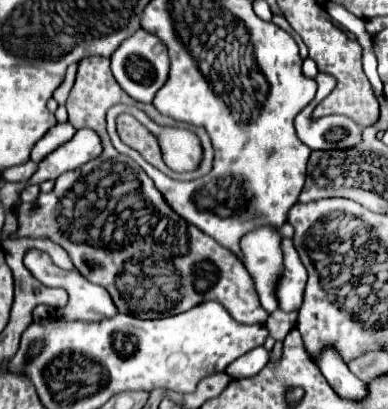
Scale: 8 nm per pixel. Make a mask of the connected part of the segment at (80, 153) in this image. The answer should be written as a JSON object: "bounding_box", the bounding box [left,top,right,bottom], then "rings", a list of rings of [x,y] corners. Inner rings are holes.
{"bounding_box":[28,128,102,184],"rings":[[[90,128],[78,130],[72,140],[68,140],[66,144],[56,148],[52,154],[48,154],[38,164],[38,170],[36,170],[34,178],[28,180],[28,184],[40,184],[44,180],[56,180],[60,174],[64,174],[68,170],[76,170],[82,164],[98,158],[100,154],[102,154],[100,136]]]}

